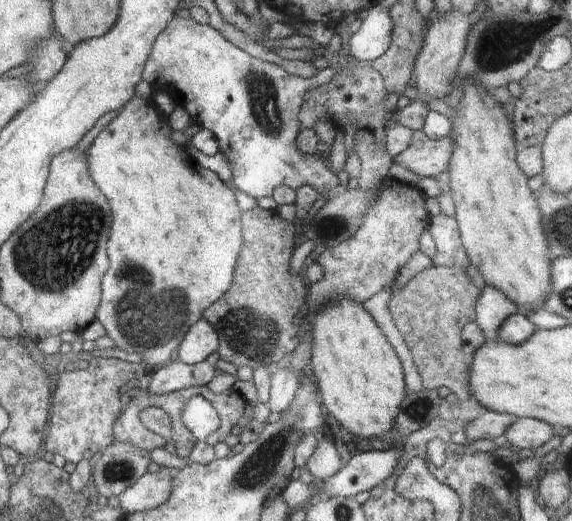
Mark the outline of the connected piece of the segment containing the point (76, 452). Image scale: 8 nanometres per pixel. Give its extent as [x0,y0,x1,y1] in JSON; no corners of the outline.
[45,353,149,465]

